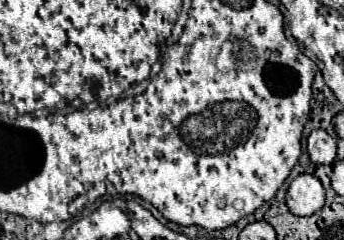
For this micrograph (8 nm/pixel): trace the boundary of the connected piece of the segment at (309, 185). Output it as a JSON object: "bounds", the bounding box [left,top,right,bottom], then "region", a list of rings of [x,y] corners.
{"bounds":[285,173,325,217],"region":[[[303,173],[291,181],[285,201],[293,215],[307,217],[325,205],[325,189],[317,177]]]}

